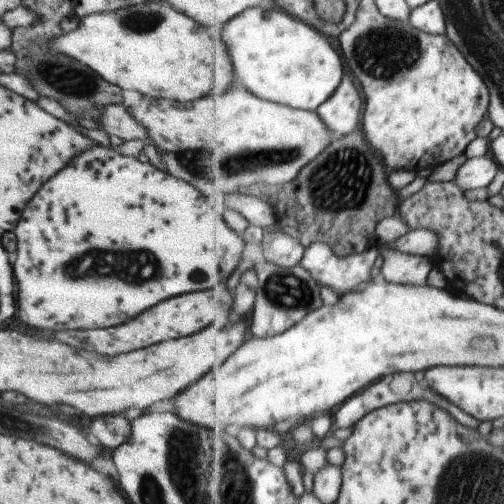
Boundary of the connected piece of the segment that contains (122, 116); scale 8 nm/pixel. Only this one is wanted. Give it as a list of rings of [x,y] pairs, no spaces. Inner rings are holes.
[[[123,103],[107,105],[97,121],[101,125],[100,130],[108,136],[117,136],[123,141],[148,138],[148,130],[128,115],[128,108]]]

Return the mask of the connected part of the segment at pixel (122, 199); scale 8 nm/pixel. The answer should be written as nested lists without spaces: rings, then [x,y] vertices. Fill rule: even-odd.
[[[96,144],[91,149],[85,149],[77,157],[65,165],[63,170],[57,171],[57,174],[47,180],[41,190],[27,202],[25,210],[21,212],[21,218],[15,226],[15,238],[17,238],[17,248],[15,248],[15,262],[13,262],[13,276],[17,280],[17,318],[31,328],[47,330],[47,332],[57,332],[57,330],[75,330],[75,328],[107,328],[115,324],[123,324],[123,320],[129,320],[131,316],[151,308],[153,304],[209,288],[213,284],[223,284],[225,278],[239,266],[239,260],[243,256],[245,242],[239,238],[237,230],[225,226],[223,220],[223,210],[209,210],[205,204],[205,197],[190,184],[185,184],[182,180],[177,180],[169,173],[156,169],[147,163],[141,163],[133,157],[124,157],[112,149]]]

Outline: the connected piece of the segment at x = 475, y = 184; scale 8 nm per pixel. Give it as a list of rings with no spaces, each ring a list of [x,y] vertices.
[[[482,156],[468,159],[459,169],[455,182],[463,189],[487,188],[501,166],[491,156]]]

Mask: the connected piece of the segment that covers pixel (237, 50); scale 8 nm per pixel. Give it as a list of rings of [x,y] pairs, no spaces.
[[[251,7],[232,18],[221,31],[232,56],[235,86],[245,87],[265,100],[317,111],[342,83],[343,60],[329,38],[286,11]]]

